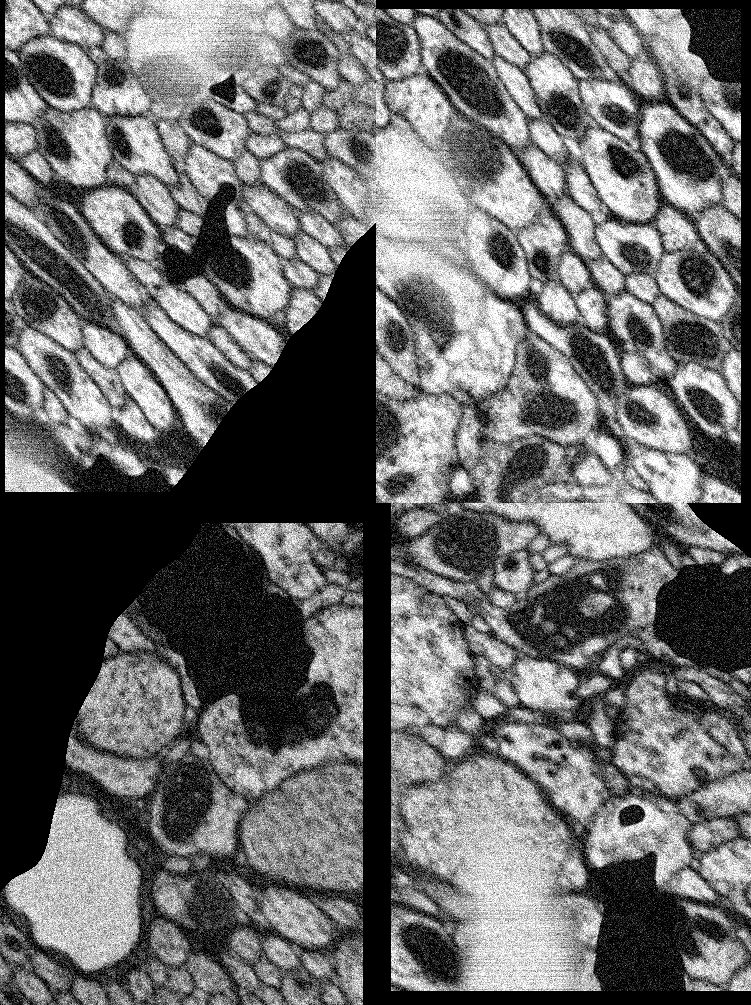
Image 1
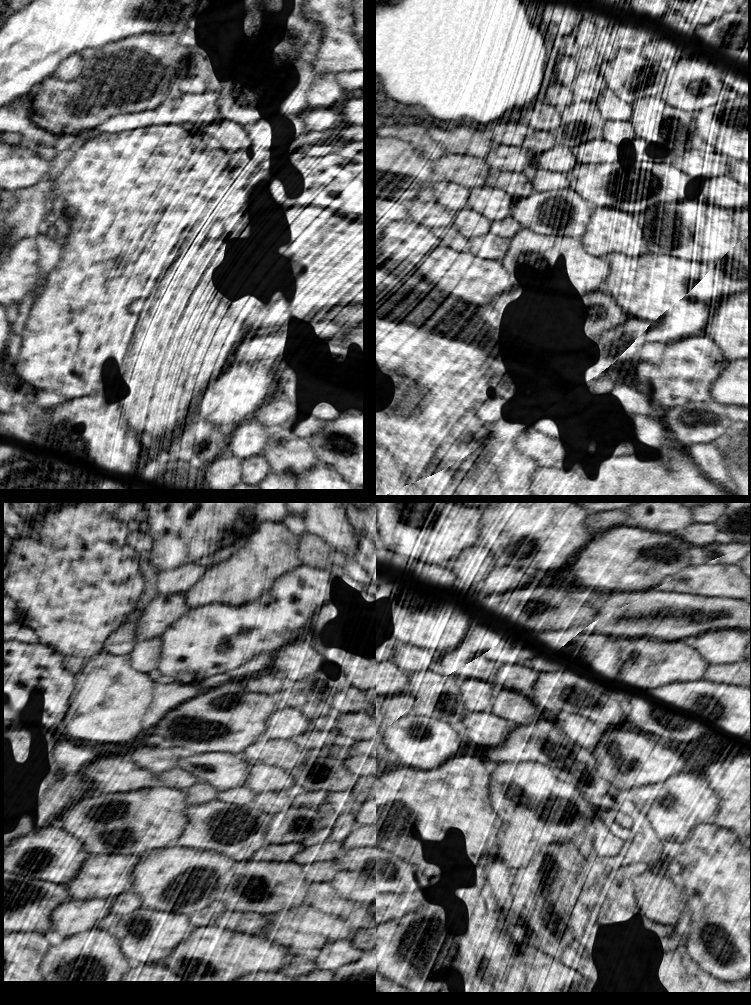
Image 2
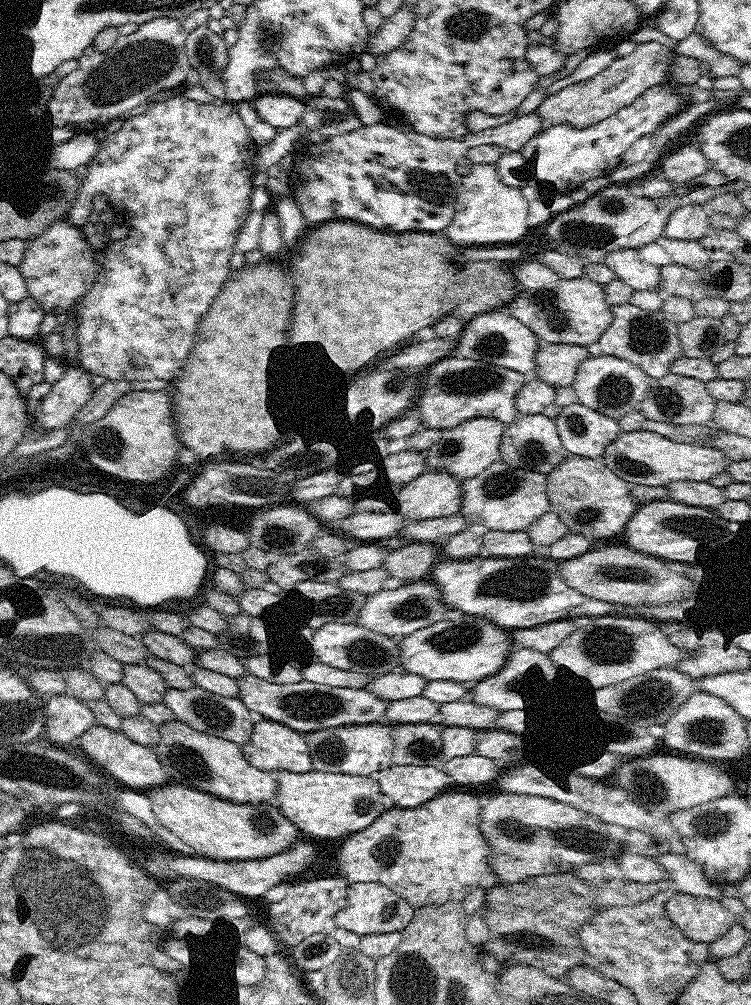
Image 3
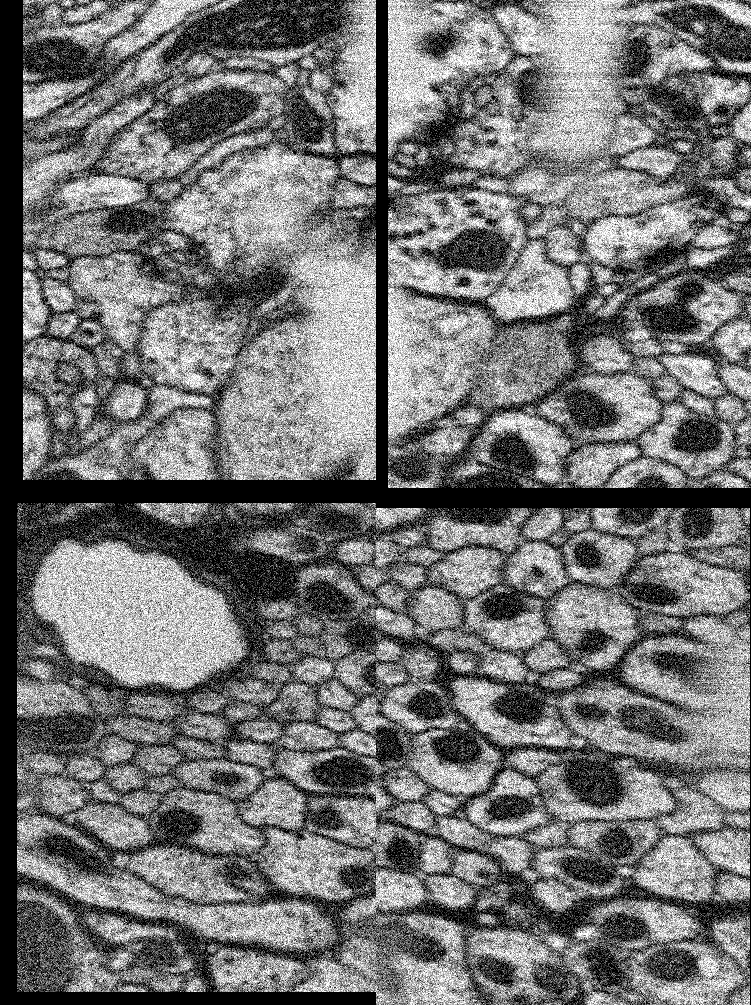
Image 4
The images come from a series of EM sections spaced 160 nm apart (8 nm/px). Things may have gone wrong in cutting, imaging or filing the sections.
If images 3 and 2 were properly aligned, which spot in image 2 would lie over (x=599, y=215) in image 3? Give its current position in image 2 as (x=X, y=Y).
(x=232, y=712)

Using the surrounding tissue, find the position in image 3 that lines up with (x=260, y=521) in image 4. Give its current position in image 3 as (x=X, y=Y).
(x=243, y=471)

